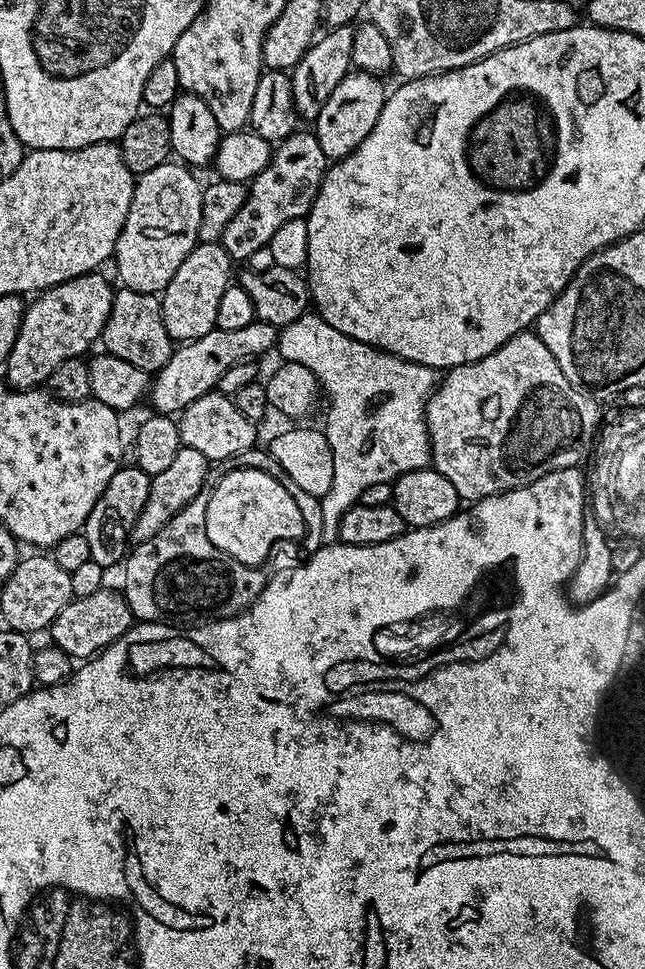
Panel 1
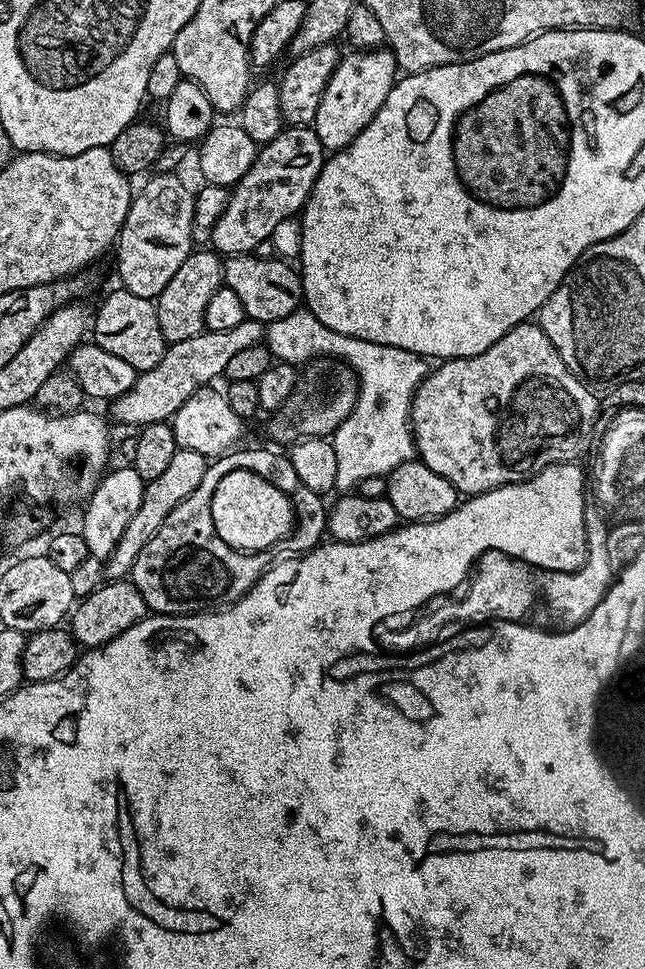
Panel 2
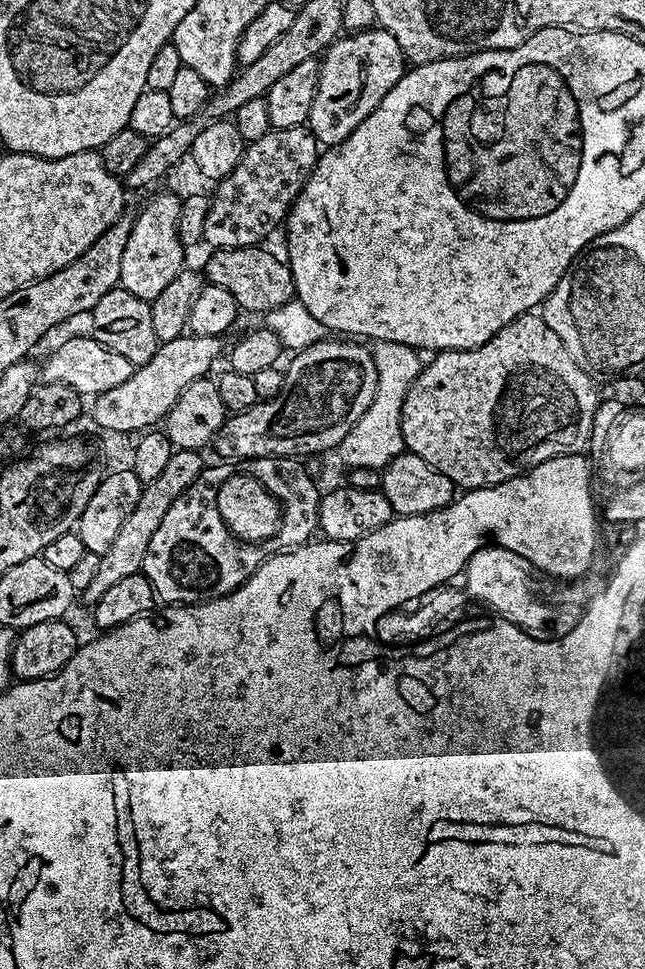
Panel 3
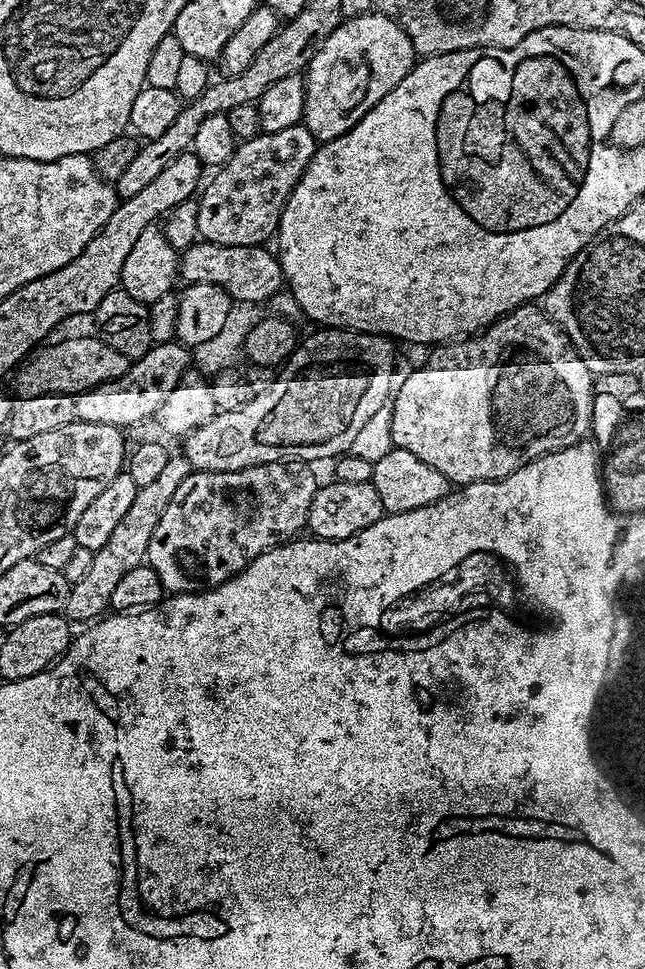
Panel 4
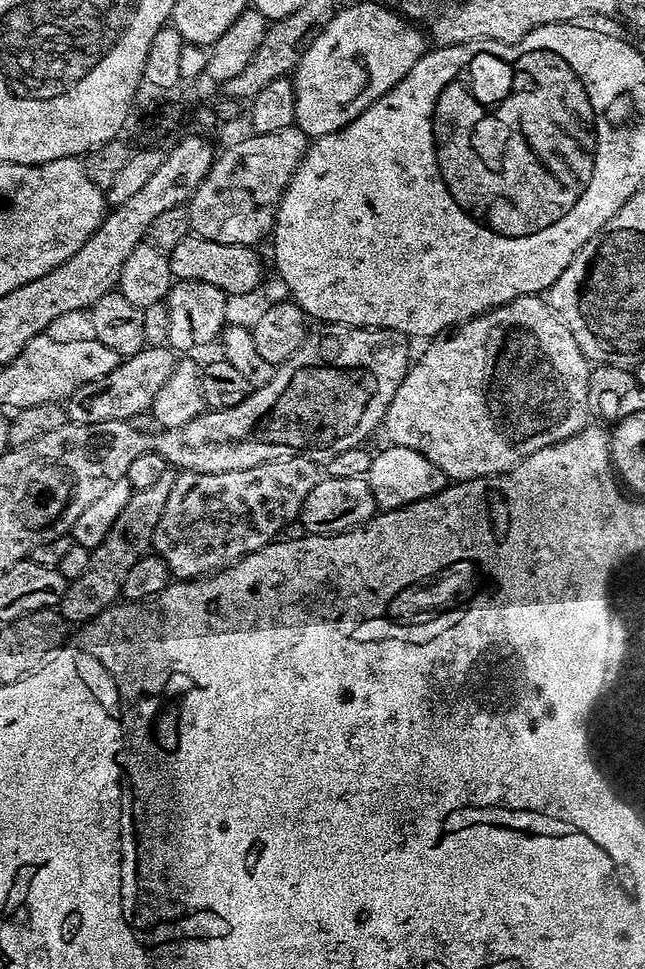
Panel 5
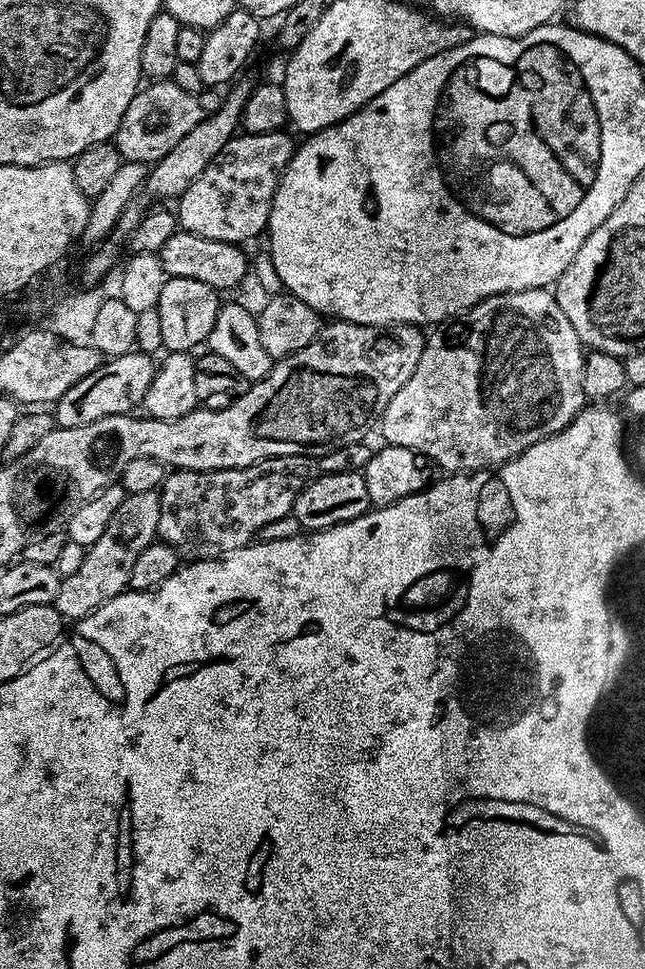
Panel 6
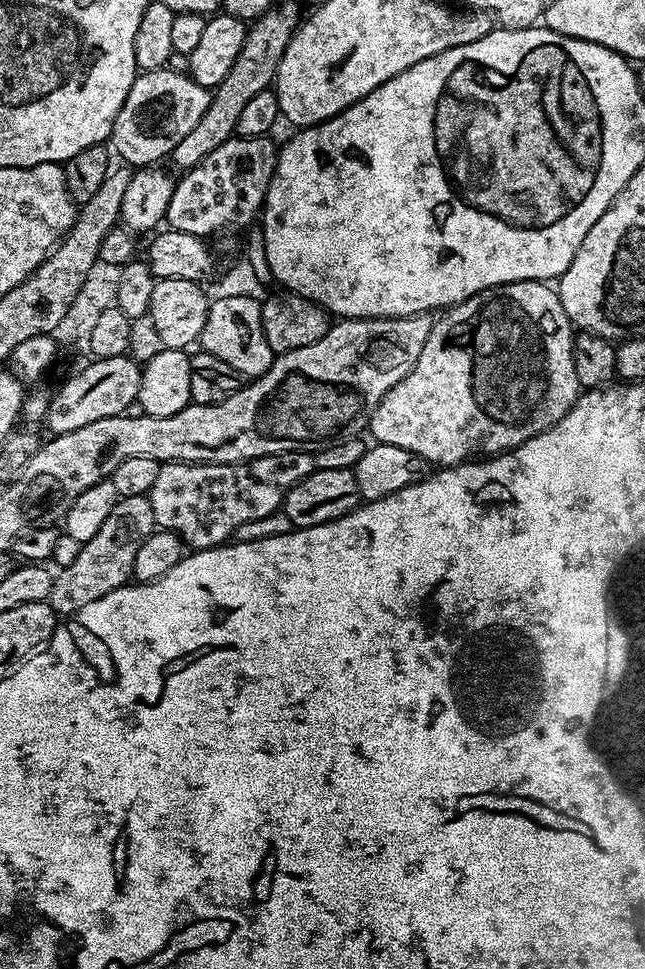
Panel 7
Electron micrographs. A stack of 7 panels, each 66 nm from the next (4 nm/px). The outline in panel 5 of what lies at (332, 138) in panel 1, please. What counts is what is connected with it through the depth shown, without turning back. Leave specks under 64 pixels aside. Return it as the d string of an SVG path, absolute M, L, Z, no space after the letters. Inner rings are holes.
M383 3L380 4L352 4L349 8L341 7L330 18L329 24L310 42L309 48L306 49L301 56L301 60L298 61L295 71L291 73L290 79L294 86L295 127L302 129L308 137L325 136L326 134L334 134L338 130L342 130L350 121L358 118L358 114L362 114L362 110L366 110L375 100L382 98L382 94L389 92L402 77L410 74L412 67L424 57L426 51L426 45L424 45L424 40L426 44L425 33L413 21L401 16L399 12L385 6Z

